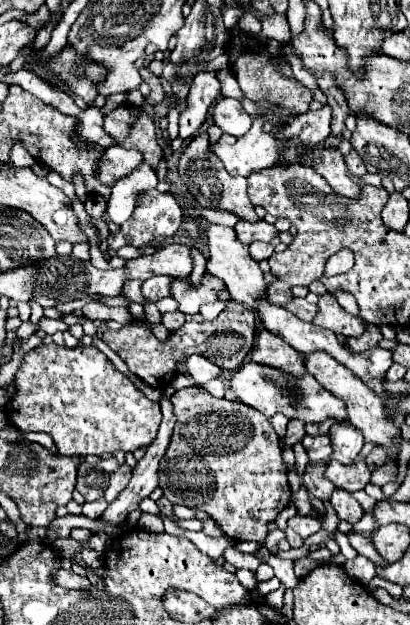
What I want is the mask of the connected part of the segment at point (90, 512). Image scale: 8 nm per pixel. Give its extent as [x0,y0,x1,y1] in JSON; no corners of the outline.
[83,498,107,518]

